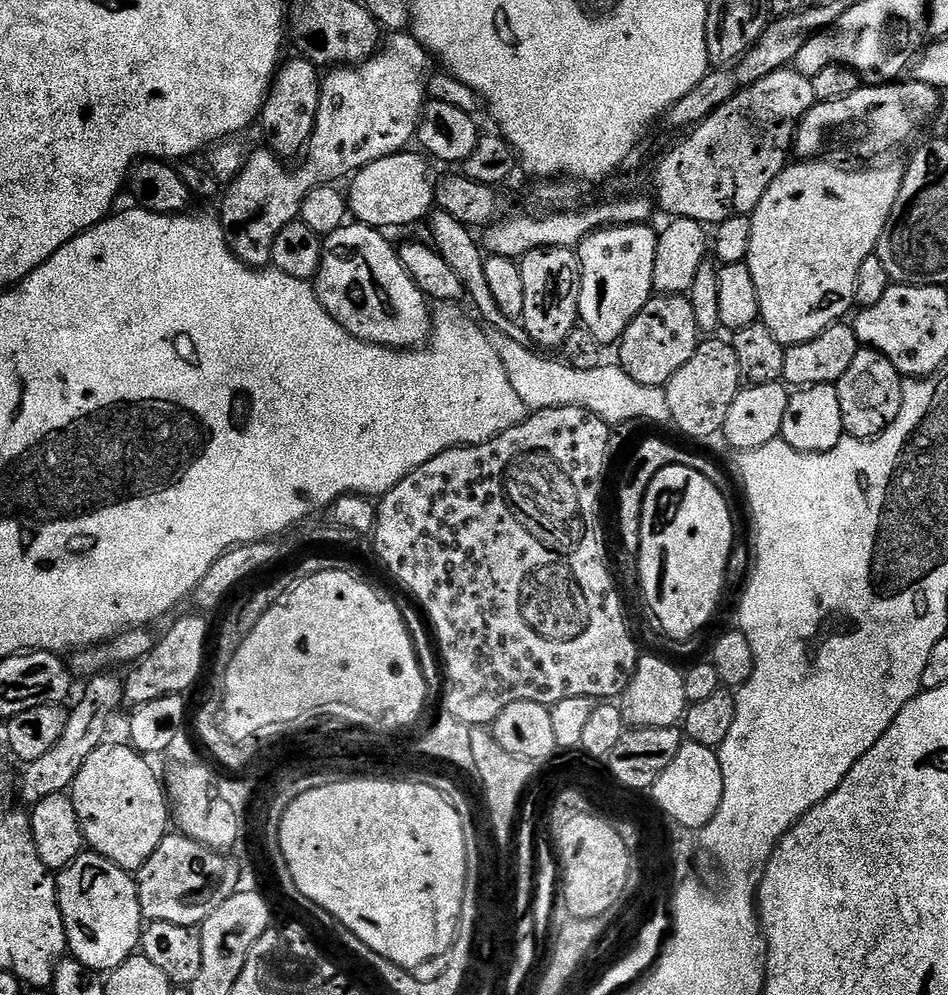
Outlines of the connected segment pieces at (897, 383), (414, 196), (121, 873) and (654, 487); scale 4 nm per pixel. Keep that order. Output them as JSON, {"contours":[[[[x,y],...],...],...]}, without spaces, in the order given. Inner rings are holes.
{"contours":[[[[861,346],[846,374],[842,374],[842,378],[835,383],[845,433],[854,440],[873,440],[875,436],[882,435],[890,422],[898,418],[898,410],[902,410],[903,385],[904,380],[900,372],[894,370],[894,362],[890,362],[890,358]]],[[[401,150],[386,158],[378,158],[378,162],[370,162],[351,177],[352,185],[346,188],[346,195],[353,221],[389,230],[416,224],[433,211],[436,189],[434,176],[432,180],[432,172],[428,169],[429,161],[419,151],[412,151]]],[[[88,850],[63,869],[56,876],[56,897],[60,899],[60,913],[66,926],[68,952],[93,972],[101,974],[112,972],[118,966],[122,966],[122,962],[130,959],[141,947],[146,921],[138,898],[136,880],[133,873],[126,871],[125,868],[119,868],[105,856]]],[[[681,464],[666,466],[650,482],[640,515],[640,584],[644,587],[644,600],[656,615],[660,628],[676,640],[684,640],[708,624],[716,612],[720,591],[724,588],[724,571],[732,556],[732,512],[730,502],[720,488],[698,470]]]]}

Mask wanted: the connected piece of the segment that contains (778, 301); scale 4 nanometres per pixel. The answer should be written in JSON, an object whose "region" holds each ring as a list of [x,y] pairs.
{"region":[[[827,159],[806,160],[803,162],[792,162],[785,166],[770,182],[770,190],[762,194],[762,202],[751,214],[752,229],[750,230],[750,250],[748,251],[747,265],[751,276],[754,278],[754,286],[758,290],[758,306],[760,307],[760,320],[778,338],[778,342],[785,346],[810,342],[810,338],[818,338],[822,330],[826,330],[832,324],[841,323],[848,311],[853,311],[856,299],[854,298],[854,282],[858,278],[858,269],[862,262],[873,255],[876,244],[880,241],[882,230],[890,218],[890,210],[894,210],[894,202],[898,202],[898,190],[902,179],[901,169],[896,168],[868,168],[865,172],[843,172],[832,164],[827,164]]]}

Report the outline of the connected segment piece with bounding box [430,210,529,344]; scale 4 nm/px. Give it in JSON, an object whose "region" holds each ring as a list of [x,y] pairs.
{"region":[[[439,210],[431,213],[431,220],[431,243],[434,245],[436,252],[442,254],[442,258],[446,258],[446,262],[450,265],[450,270],[454,270],[454,274],[458,274],[458,278],[462,278],[467,299],[469,301],[472,299],[473,306],[480,311],[481,317],[479,316],[479,319],[491,331],[506,334],[506,338],[514,338],[514,342],[528,344],[529,338],[523,323],[520,320],[506,318],[506,314],[502,314],[502,310],[498,307],[498,302],[494,302],[494,294],[490,291],[489,284],[486,283],[486,270],[484,269],[486,256],[478,243],[477,237],[476,240],[472,237],[473,229],[469,225],[458,222],[458,218]]]}

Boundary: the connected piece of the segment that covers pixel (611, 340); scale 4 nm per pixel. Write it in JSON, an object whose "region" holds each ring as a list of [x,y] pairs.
{"region":[[[648,224],[600,228],[580,244],[580,324],[598,342],[615,345],[620,335],[654,295],[654,254],[657,229]]]}

